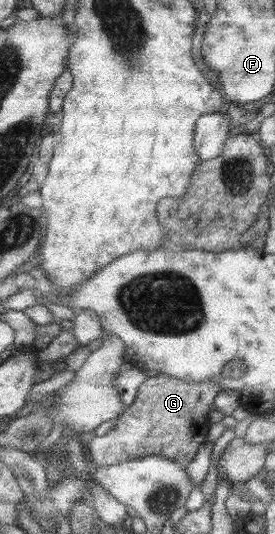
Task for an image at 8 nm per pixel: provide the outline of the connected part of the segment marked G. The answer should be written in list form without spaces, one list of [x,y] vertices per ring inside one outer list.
[[[161,373],[154,377],[148,376],[139,386],[135,400],[124,408],[119,420],[115,421],[114,428],[105,436],[95,437],[86,445],[88,460],[91,461],[91,465],[111,466],[151,455],[159,455],[159,457],[165,457],[186,467],[195,459],[199,449],[203,449],[203,445],[208,442],[210,427],[207,417],[213,409],[217,393],[223,388],[217,380],[184,381]]]

